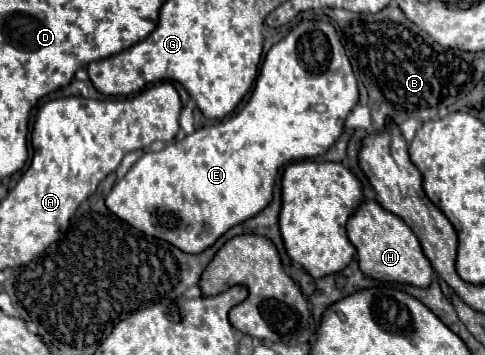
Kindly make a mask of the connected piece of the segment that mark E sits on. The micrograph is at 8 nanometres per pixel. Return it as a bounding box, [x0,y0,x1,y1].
[106,21,358,253]

